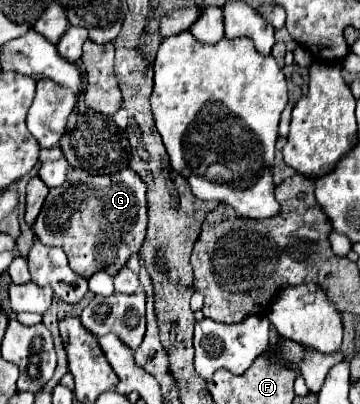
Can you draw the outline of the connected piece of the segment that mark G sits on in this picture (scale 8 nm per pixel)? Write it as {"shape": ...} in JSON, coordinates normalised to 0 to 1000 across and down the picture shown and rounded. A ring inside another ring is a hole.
{"shape":[[[200,416],[172,460],[144,465],[89,569],[128,609],[167,609],[200,668],[250,688],[272,668],[322,683],[356,639],[389,624],[406,579],[406,460],[372,421],[278,436]]]}

